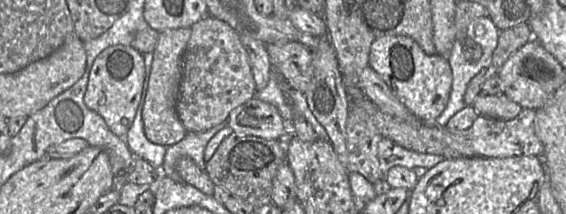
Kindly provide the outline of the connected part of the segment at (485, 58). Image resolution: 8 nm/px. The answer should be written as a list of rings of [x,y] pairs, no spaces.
[[[480,17],[471,22],[465,30],[460,31],[458,36],[455,36],[453,48],[448,55],[453,76],[450,97],[446,108],[436,119],[435,124],[444,127],[457,112],[465,108],[464,95],[467,86],[475,75],[490,65],[493,52],[498,44],[499,33],[500,30],[490,17]]]

